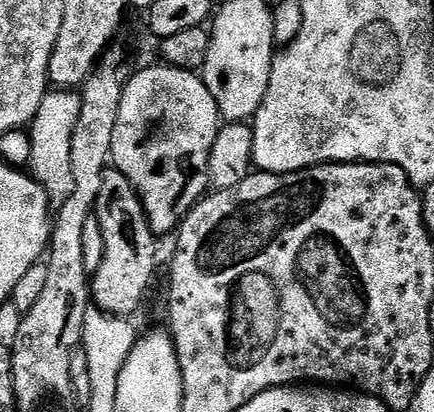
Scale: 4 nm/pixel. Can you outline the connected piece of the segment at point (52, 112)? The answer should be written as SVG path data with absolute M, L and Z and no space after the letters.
M49 90L38 106L30 125L30 174L48 191L48 199L59 206L70 198L74 190L74 169L70 166L70 138L78 126L80 92L76 90Z

